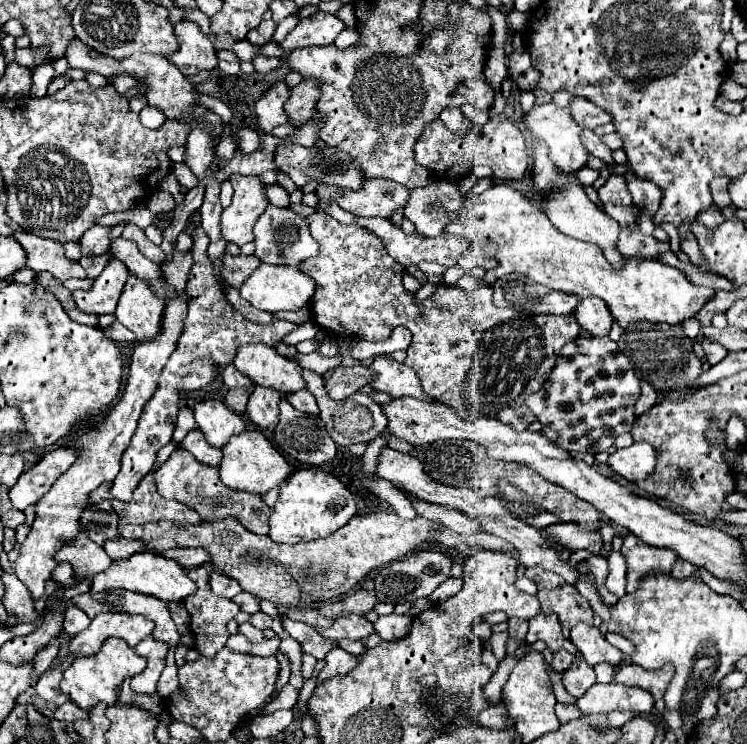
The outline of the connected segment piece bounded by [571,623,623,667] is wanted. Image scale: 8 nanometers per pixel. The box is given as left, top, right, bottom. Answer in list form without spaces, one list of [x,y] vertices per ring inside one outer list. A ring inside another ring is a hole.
[[[577,623],[571,629],[571,643],[583,653],[585,661],[593,667],[597,663],[611,663],[611,665],[619,665],[623,661],[623,653],[613,647],[603,633],[599,631],[599,627],[595,625],[585,625],[585,623]]]

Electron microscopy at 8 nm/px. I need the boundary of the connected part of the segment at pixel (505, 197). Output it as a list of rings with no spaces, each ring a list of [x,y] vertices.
[[[493,185],[481,195],[469,195],[459,219],[449,223],[445,233],[467,237],[473,245],[485,241],[493,241],[497,245],[495,259],[499,265],[497,269],[487,271],[487,283],[509,273],[523,273],[537,283],[557,291],[575,293],[581,299],[591,295],[601,297],[623,329],[631,321],[645,319],[651,323],[681,323],[685,317],[697,315],[699,309],[715,295],[715,289],[687,281],[685,273],[663,265],[657,259],[625,258],[621,269],[613,267],[595,245],[573,241],[559,233],[537,203],[509,185]]]

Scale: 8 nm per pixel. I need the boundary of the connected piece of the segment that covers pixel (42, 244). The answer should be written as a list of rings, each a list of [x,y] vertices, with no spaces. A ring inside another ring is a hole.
[[[15,231],[13,237],[29,253],[29,267],[33,271],[49,271],[61,283],[71,277],[79,277],[79,279],[87,277],[79,261],[65,257],[65,249],[61,241],[51,241],[29,231]]]

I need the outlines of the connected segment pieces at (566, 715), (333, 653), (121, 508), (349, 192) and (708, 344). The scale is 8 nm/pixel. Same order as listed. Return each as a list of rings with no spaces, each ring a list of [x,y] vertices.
[[[557,703],[557,719],[561,721],[561,725],[565,725],[565,723],[571,723],[571,721],[575,721],[575,719],[579,719],[583,713],[575,707],[575,705],[569,705],[569,707],[563,707],[563,705],[559,705]]]
[[[335,647],[335,649],[331,649],[331,651],[327,653],[327,657],[325,657],[325,667],[321,669],[319,675],[321,675],[321,679],[329,679],[329,677],[333,677],[333,675],[347,673],[347,671],[353,669],[355,665],[357,665],[357,661],[353,659],[351,653],[347,653],[347,651]]]
[[[155,471],[147,473],[133,491],[131,503],[113,499],[113,509],[123,515],[125,523],[147,523],[167,519],[179,525],[195,525],[201,521],[195,509],[181,501],[167,501],[157,493],[155,487]]]
[[[377,179],[377,181],[363,181],[363,187],[353,191],[353,189],[341,189],[337,185],[319,185],[315,189],[315,195],[319,197],[319,209],[325,207],[329,201],[335,201],[341,209],[351,211],[353,215],[359,217],[383,217],[383,219],[391,219],[391,215],[397,209],[403,209],[407,203],[407,189],[393,183],[393,181],[385,181],[385,179]]]
[[[703,337],[703,349],[705,349],[707,361],[709,361],[711,365],[719,363],[719,361],[729,353],[723,345],[719,345],[717,341],[713,341],[713,339],[709,339],[709,337]]]

